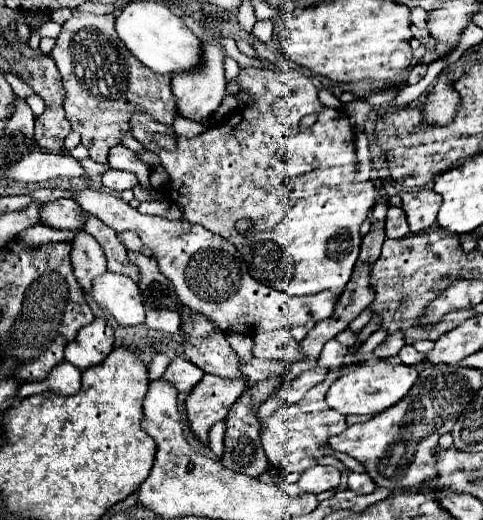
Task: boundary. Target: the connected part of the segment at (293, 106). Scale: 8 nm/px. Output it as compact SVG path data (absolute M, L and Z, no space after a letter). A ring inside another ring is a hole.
M243 68L239 74L239 84L241 90L253 96L253 102L241 106L229 122L215 126L193 140L179 136L179 148L173 152L163 150L153 138L155 134L173 134L173 128L157 124L149 114L133 116L131 134L147 150L161 158L161 166L171 178L171 182L163 188L167 200L181 208L187 222L197 222L229 240L245 258L249 274L255 280L293 296L329 290L339 298L359 256L359 226L365 222L369 210L381 197L389 195L386 190L378 191L371 182L353 184L355 134L351 122L341 110L325 108L319 102L315 84L309 76L267 68ZM311 112L319 112L319 120L311 128L301 128L301 118ZM241 218L247 218L255 224L245 234L235 230L235 222Z

